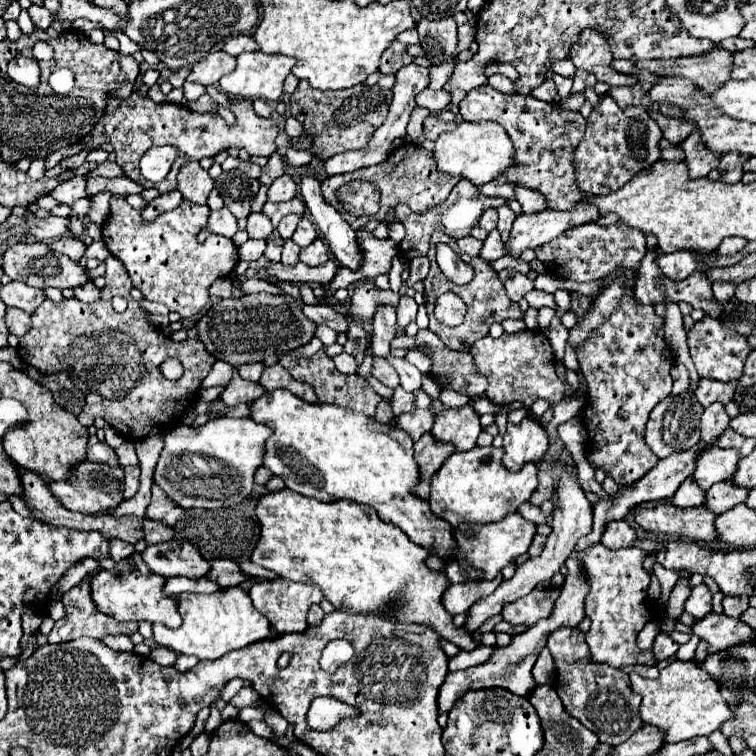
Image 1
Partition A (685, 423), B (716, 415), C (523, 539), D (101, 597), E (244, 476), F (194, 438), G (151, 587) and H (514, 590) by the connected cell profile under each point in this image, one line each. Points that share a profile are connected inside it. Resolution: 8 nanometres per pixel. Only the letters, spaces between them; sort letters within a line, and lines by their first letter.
A
B
C
D G
E F
H

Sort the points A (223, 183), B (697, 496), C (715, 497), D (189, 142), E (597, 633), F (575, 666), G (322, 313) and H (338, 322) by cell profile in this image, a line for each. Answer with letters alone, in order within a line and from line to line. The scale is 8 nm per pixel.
A
B
C
D
E
F
G H

